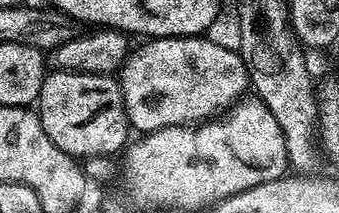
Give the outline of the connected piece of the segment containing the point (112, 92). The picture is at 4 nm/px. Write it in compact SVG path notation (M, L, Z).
M50 71L35 108L47 138L51 138L59 150L74 158L112 157L113 152L120 153L130 139L131 125L125 116L121 85L104 72Z

